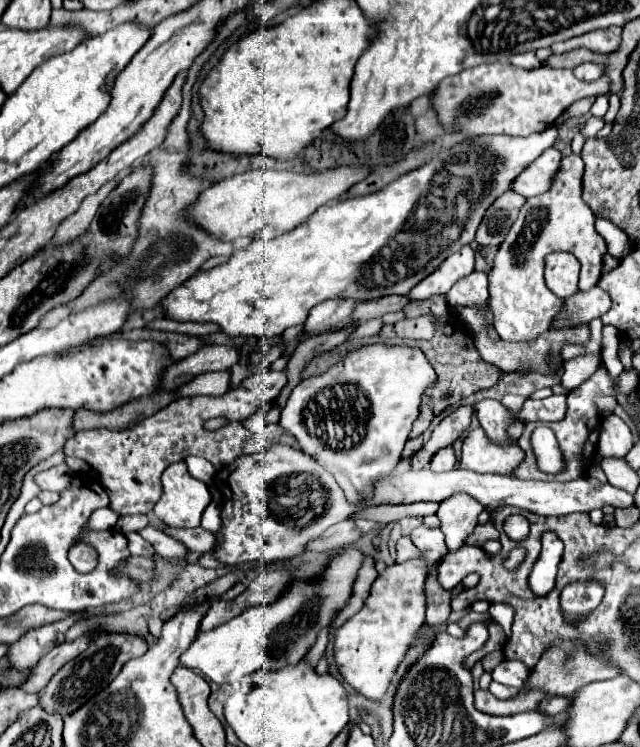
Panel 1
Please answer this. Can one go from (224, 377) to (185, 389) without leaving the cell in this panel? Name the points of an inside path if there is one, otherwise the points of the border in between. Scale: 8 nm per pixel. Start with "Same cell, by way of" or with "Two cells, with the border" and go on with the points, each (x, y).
Same cell, by way of (205, 381)

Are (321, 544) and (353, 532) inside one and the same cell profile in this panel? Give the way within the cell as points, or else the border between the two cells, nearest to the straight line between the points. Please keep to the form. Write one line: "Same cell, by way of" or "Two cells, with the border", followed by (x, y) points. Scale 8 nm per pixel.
Same cell, by way of (338, 538)

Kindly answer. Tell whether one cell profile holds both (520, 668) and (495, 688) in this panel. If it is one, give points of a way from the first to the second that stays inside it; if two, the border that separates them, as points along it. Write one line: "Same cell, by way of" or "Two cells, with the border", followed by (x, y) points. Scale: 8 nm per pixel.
Two cells, with the border (493, 681), (499, 682), (504, 686), (511, 686), (515, 689), (522, 690)

